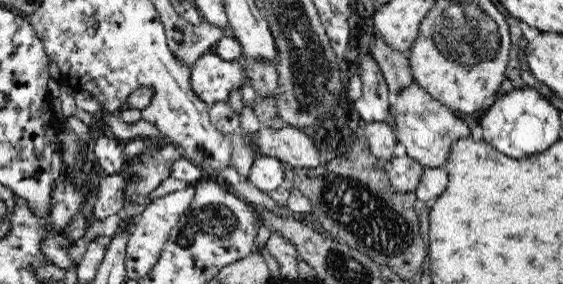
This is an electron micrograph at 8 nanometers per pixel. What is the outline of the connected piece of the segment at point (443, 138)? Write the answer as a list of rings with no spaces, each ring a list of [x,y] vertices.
[[[416,82],[403,88],[394,96],[396,110],[396,139],[406,148],[406,154],[424,167],[437,168],[449,158],[451,146],[455,140],[469,136],[470,125],[457,117],[443,103],[435,100],[423,87]]]

